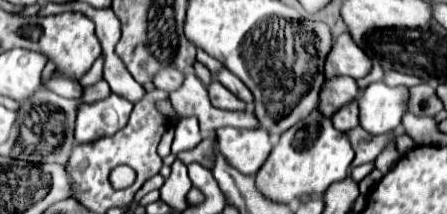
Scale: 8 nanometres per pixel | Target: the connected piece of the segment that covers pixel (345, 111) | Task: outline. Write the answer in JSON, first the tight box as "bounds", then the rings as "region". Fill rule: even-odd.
{"bounds":[332,101,358,133],"region":[[[352,101],[346,107],[342,107],[338,113],[334,113],[332,123],[338,131],[344,131],[344,133],[358,127],[358,103]]]}

